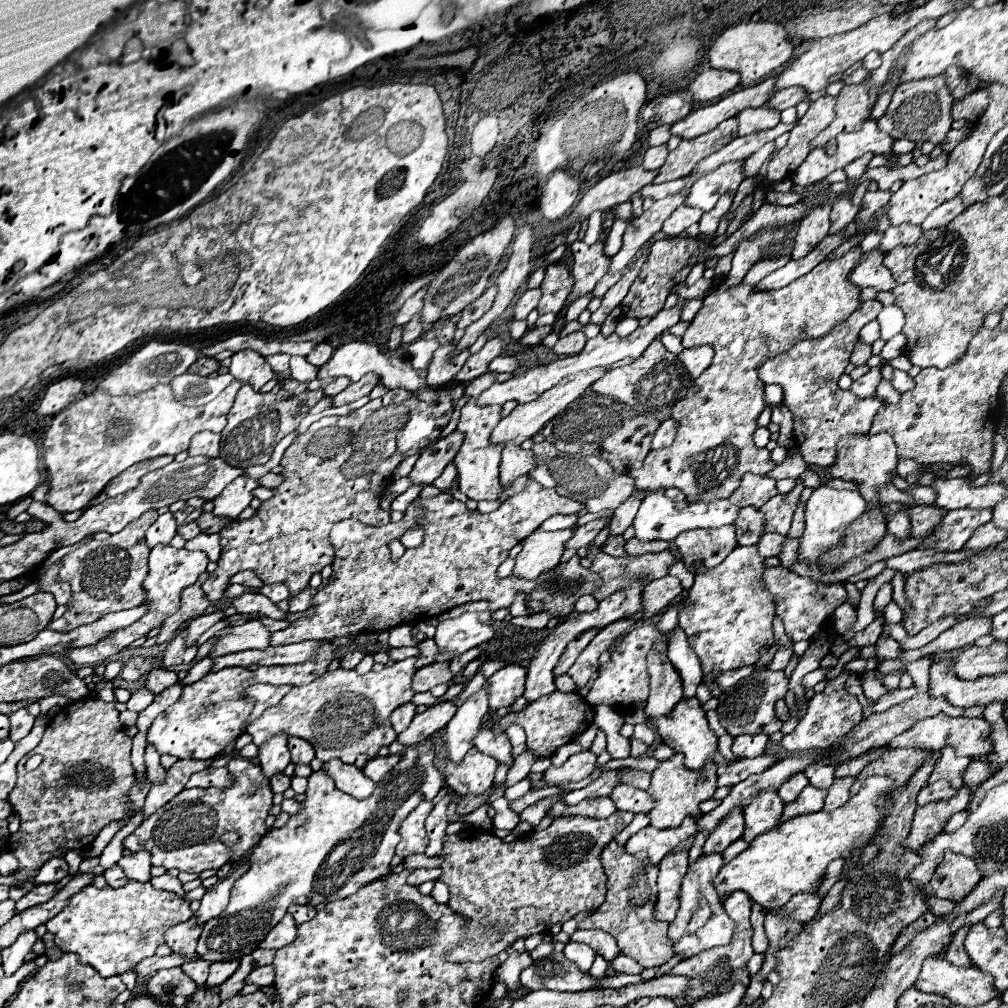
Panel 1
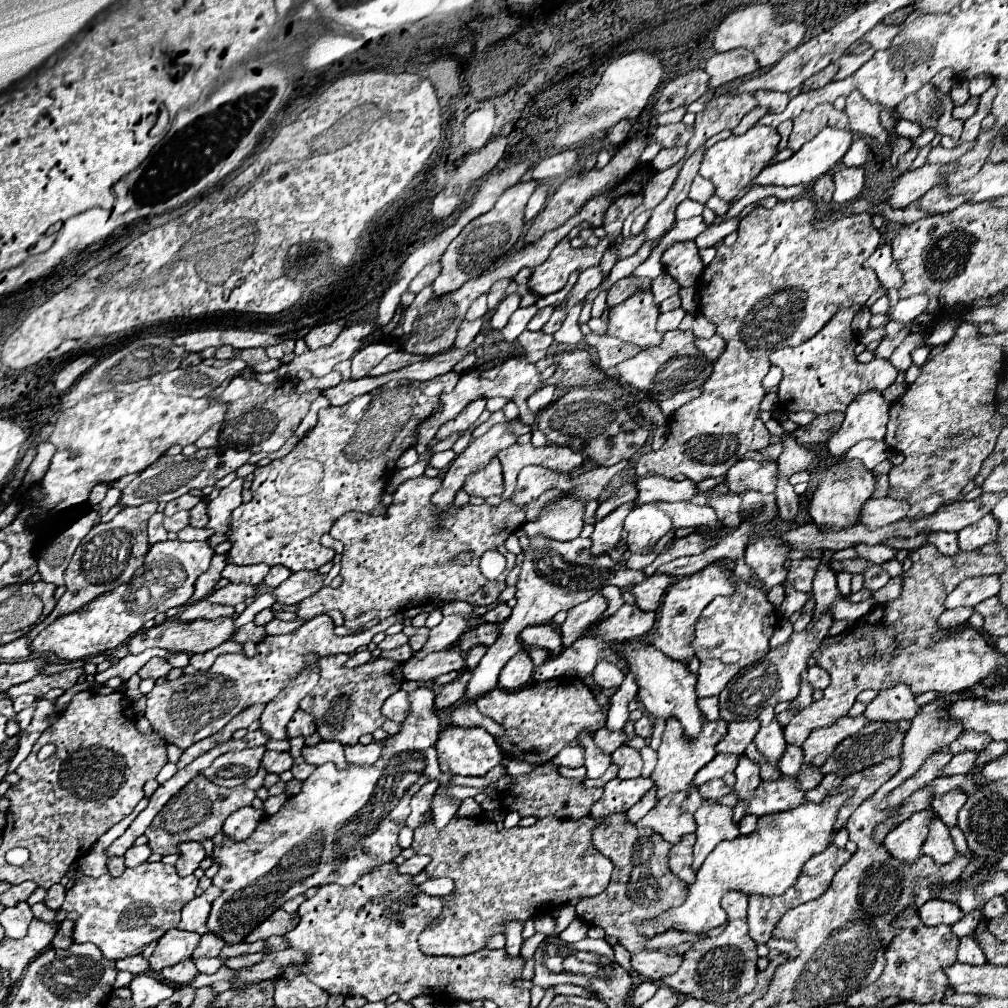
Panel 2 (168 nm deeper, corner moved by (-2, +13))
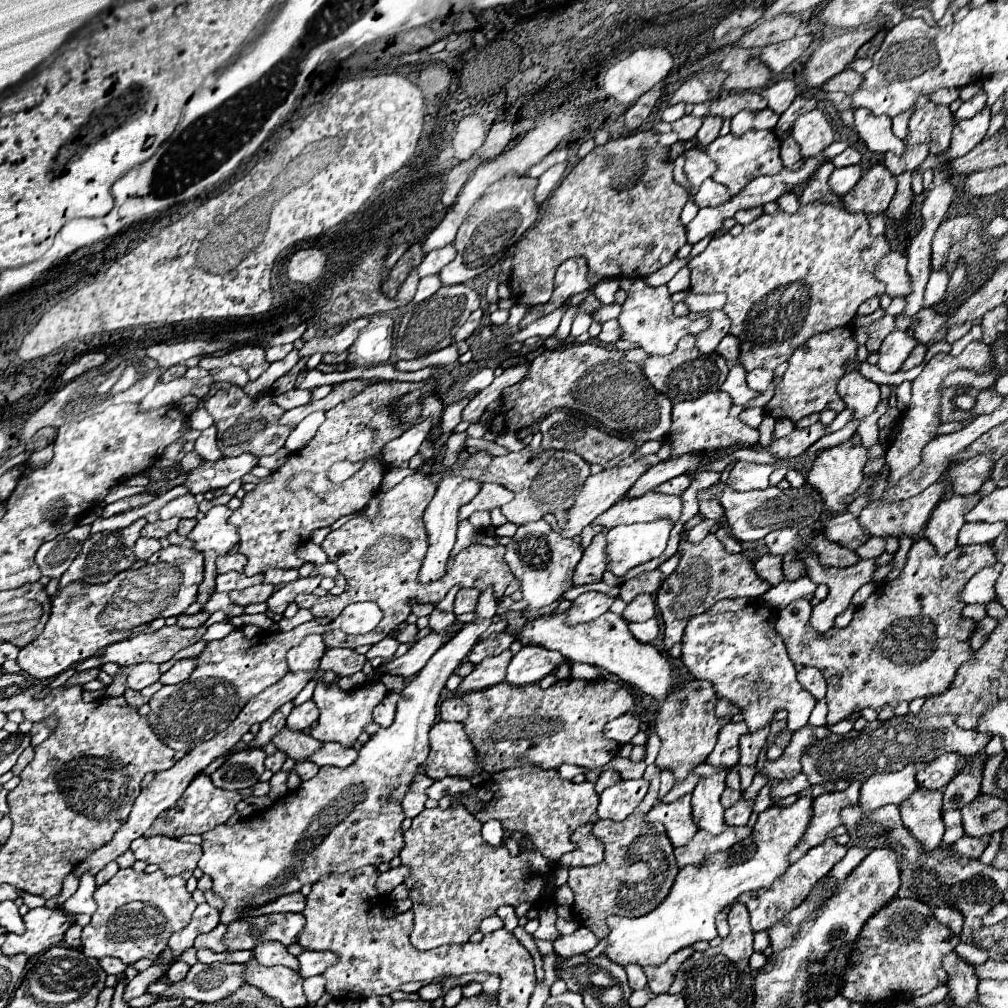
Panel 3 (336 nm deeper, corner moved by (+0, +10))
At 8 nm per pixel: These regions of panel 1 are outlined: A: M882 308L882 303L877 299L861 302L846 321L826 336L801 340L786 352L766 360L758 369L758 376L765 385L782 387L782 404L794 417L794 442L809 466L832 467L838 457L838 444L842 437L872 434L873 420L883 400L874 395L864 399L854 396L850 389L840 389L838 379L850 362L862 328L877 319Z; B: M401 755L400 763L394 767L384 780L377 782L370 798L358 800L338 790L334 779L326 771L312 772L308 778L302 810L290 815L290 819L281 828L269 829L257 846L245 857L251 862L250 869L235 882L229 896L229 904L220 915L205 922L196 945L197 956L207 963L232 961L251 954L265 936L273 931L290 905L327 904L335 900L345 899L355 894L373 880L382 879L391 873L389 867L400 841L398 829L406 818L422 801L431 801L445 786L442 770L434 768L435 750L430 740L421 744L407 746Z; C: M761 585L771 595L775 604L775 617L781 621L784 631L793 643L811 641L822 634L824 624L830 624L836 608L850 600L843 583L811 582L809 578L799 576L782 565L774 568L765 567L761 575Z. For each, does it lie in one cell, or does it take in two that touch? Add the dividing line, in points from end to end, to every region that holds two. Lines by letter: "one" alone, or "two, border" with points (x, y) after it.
A: one
B: one
C: one

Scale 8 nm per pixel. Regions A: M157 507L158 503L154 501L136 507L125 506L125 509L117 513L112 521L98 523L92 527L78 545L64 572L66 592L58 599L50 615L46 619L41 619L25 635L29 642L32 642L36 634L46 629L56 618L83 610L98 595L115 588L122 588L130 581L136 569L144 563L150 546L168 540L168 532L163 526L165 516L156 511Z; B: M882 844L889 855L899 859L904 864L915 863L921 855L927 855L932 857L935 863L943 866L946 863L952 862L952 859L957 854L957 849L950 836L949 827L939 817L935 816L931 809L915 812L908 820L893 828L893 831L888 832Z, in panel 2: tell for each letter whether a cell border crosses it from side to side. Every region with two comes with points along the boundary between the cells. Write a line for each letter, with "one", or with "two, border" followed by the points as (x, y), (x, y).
A: two, border (156, 512), (149, 517), (146, 523), (146, 537), (150, 545)
B: two, border (934, 815), (931, 818), (926, 837), (920, 847), (921, 854)

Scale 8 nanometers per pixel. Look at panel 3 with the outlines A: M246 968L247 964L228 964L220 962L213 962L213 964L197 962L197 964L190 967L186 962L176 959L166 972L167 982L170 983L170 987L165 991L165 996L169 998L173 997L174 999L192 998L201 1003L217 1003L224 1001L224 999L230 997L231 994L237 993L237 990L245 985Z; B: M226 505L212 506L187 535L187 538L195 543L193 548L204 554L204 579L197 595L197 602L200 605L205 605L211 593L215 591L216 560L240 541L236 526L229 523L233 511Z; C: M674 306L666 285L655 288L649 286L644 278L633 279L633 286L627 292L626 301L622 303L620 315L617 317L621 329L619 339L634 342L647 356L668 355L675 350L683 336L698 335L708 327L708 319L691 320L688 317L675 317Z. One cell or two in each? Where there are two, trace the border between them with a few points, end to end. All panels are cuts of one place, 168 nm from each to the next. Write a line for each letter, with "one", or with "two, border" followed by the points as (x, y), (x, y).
A: two, border (190, 967), (182, 979), (170, 983)
B: one
C: one

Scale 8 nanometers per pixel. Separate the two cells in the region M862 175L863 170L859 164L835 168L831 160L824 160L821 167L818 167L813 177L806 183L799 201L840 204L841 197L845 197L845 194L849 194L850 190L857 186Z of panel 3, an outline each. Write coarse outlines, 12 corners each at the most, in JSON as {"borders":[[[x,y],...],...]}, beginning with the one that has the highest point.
{"borders":[[[824,160],[806,183],[800,203],[840,204],[829,178],[835,166]],[[859,164],[835,168],[830,189],[845,197],[862,175]]]}

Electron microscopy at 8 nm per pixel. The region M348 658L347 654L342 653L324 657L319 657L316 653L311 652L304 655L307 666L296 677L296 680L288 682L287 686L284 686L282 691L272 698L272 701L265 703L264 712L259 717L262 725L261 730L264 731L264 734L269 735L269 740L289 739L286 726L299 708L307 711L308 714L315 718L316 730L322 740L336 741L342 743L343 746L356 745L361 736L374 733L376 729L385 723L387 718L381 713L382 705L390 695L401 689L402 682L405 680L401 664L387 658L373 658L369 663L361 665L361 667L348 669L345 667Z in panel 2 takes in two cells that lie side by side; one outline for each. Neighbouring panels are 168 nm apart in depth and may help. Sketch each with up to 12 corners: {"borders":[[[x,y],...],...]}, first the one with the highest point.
{"borders":[[[316,653],[259,717],[269,740],[288,740],[286,726],[318,684]],[[339,653],[317,661],[299,708],[324,741],[356,745],[386,721],[405,680],[377,658],[355,669]]]}

